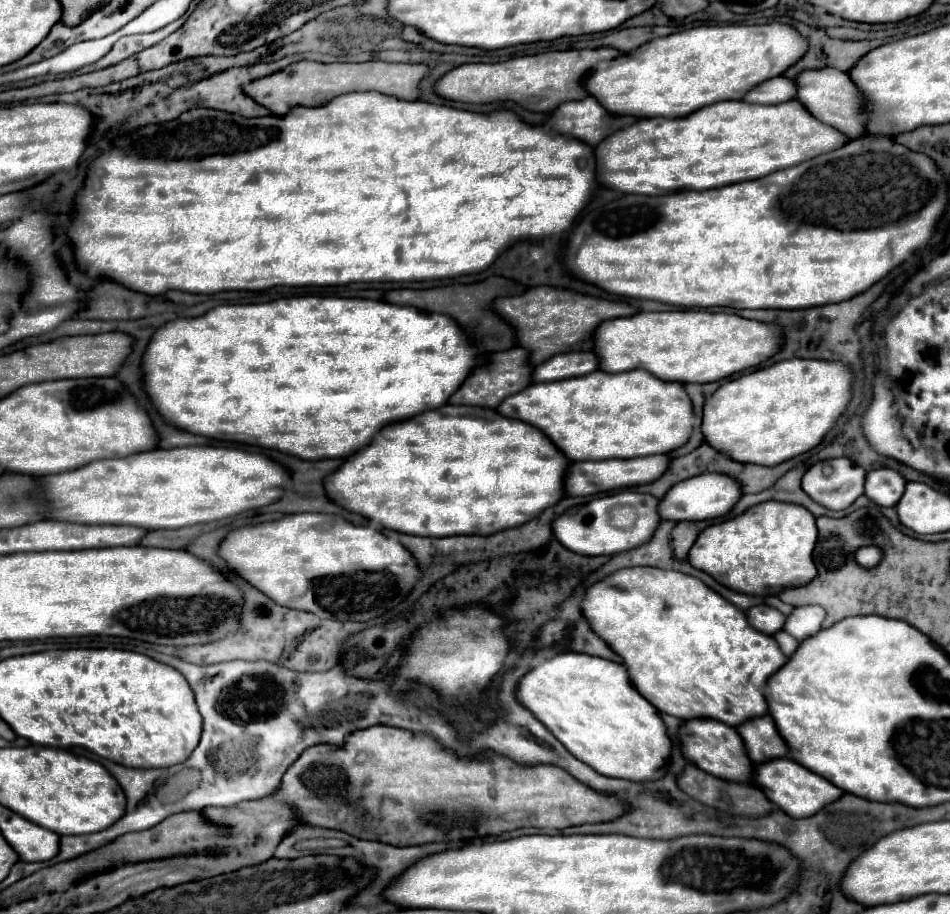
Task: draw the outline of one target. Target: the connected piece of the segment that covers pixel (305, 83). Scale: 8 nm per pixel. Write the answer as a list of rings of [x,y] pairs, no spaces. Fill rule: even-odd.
[[[298,61],[286,69],[252,81],[244,85],[244,91],[256,99],[260,105],[268,107],[274,115],[286,115],[296,105],[320,107],[330,99],[352,93],[352,91],[380,91],[386,95],[396,95],[400,99],[418,99],[420,83],[430,75],[430,67],[424,63],[406,65],[406,63],[386,63],[386,61],[368,61],[368,63],[316,63],[316,61]]]

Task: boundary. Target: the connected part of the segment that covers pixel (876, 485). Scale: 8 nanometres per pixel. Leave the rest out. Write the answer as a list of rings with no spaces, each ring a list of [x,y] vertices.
[[[880,467],[866,475],[866,495],[880,507],[894,507],[904,493],[904,485],[906,479],[890,467]]]

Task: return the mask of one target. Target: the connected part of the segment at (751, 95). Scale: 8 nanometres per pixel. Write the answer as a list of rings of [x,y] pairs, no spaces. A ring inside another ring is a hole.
[[[780,75],[776,79],[768,79],[746,93],[744,101],[748,103],[784,103],[792,99],[792,93],[796,93],[796,85],[792,85],[792,79]]]

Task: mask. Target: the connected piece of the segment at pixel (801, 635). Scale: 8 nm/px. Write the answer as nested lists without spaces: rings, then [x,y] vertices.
[[[818,605],[794,607],[792,613],[784,621],[784,631],[796,637],[798,641],[802,641],[808,635],[816,633],[816,629],[820,629],[822,619],[824,619],[824,609]]]

